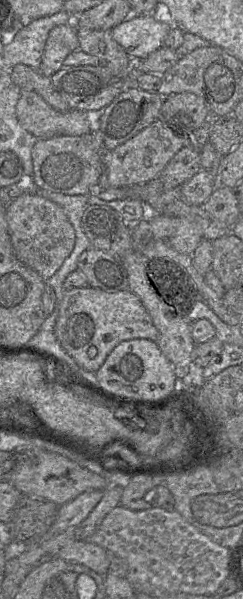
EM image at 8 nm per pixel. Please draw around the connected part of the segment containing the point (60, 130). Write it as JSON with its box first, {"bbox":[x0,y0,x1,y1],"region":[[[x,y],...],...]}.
{"bbox":[16,90,101,139],"region":[[[21,90],[16,106],[20,125],[37,139],[49,139],[59,135],[79,136],[98,131],[101,113],[76,109],[60,112],[30,90]]]}

